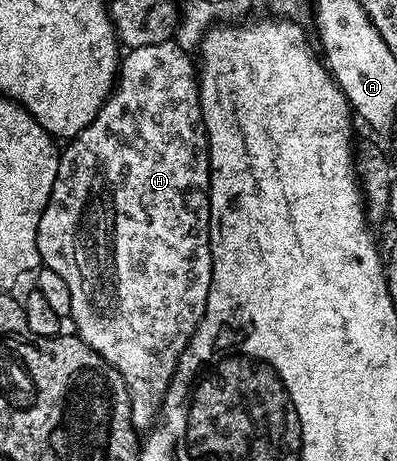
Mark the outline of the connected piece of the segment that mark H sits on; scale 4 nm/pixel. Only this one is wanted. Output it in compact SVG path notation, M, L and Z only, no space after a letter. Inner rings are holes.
M169 40L162 43L156 43L154 46L138 47L137 49L129 49L123 54L120 68L118 70L118 80L112 90L108 101L98 111L98 115L90 123L90 127L83 129L77 137L71 138L67 142L68 146L63 146L60 154L60 162L58 163L58 175L54 179L54 187L50 191L50 199L46 203L46 207L40 216L38 223L38 235L36 242L38 243L38 251L40 252L41 262L45 266L52 268L66 281L66 285L70 291L70 307L72 308L70 321L76 324L75 332L79 337L87 343L91 349L98 351L98 355L102 355L102 359L106 359L106 363L110 363L124 377L125 383L128 384L128 395L132 398L132 425L137 431L148 431L157 424L160 410L164 403L164 396L172 382L172 376L176 374L176 365L180 362L182 351L188 345L188 340L192 338L192 332L199 326L200 320L204 317L204 308L208 305L208 292L210 291L210 283L212 282L212 234L210 226L212 225L212 216L210 215L210 207L208 206L208 136L204 130L204 120L202 119L202 111L200 110L200 83L198 80L198 65L194 60L193 54L183 50L182 47L176 45L175 40Z

